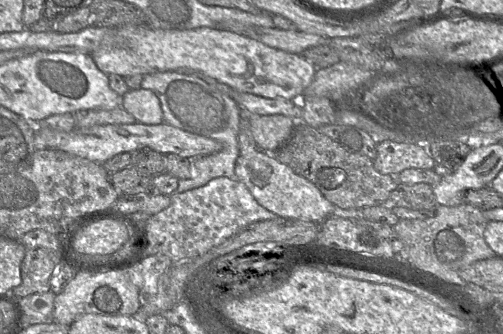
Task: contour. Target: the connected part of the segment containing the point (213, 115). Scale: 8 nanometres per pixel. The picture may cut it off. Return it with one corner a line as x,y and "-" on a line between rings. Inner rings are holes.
165,71
145,74
141,88
153,91
158,97
164,122
184,131
212,138
222,143
222,149
214,154
193,159
193,174
189,179
178,182
176,193
183,193
202,187
215,178
226,177
239,181
235,173
235,163
239,155
239,131
241,108
235,100
222,93
197,76

